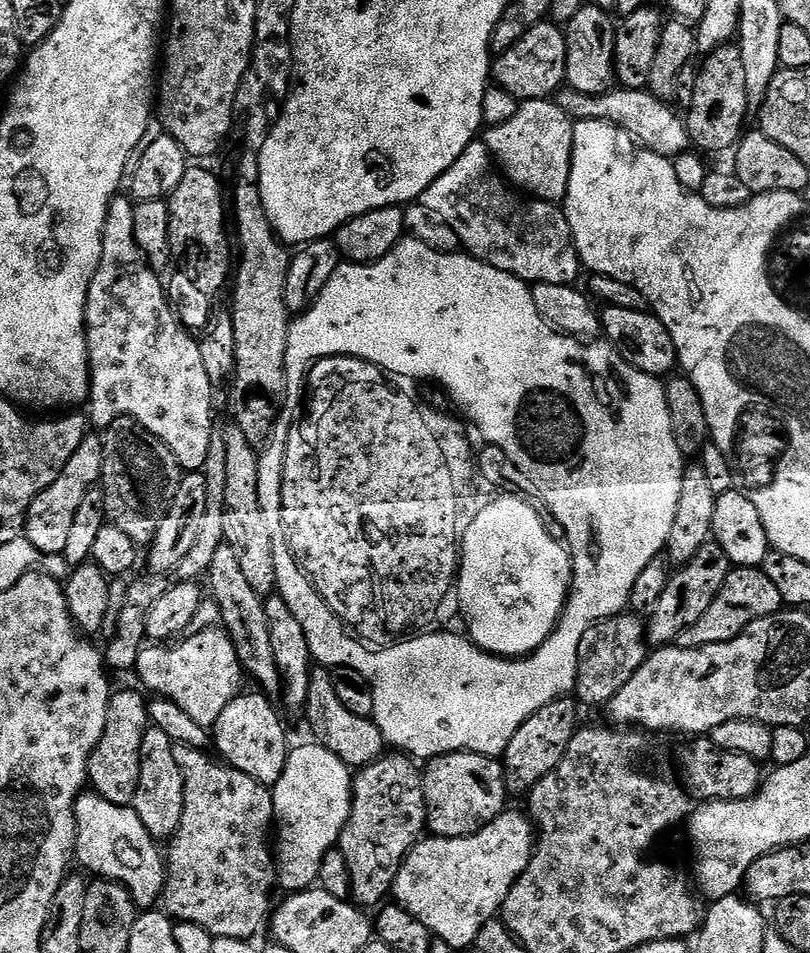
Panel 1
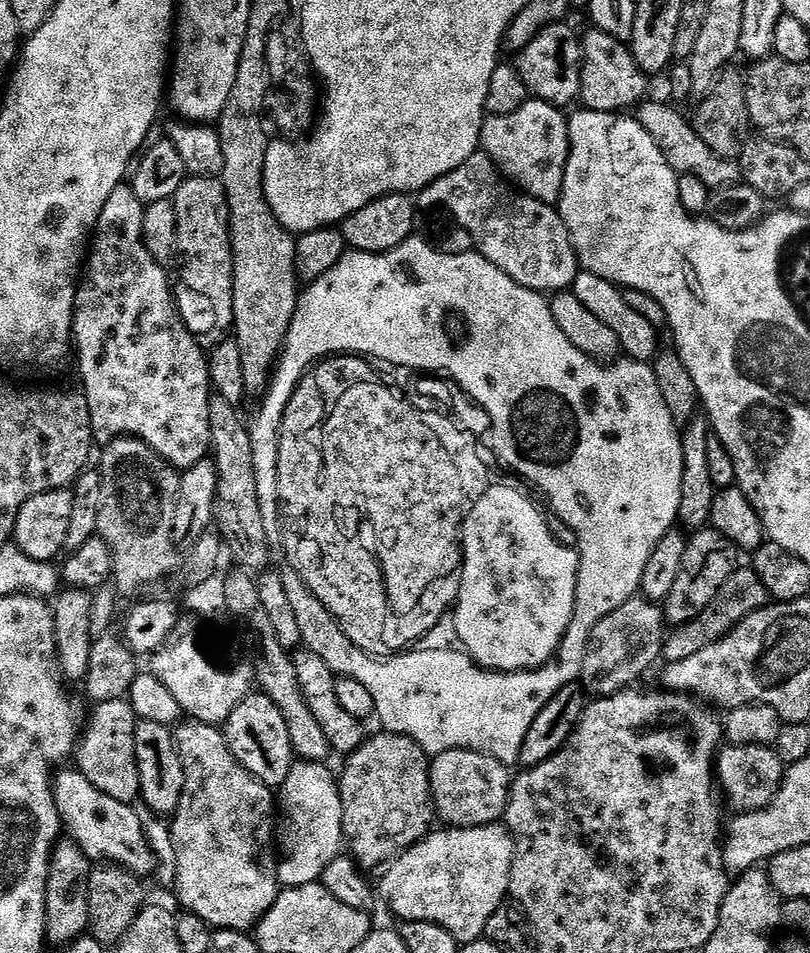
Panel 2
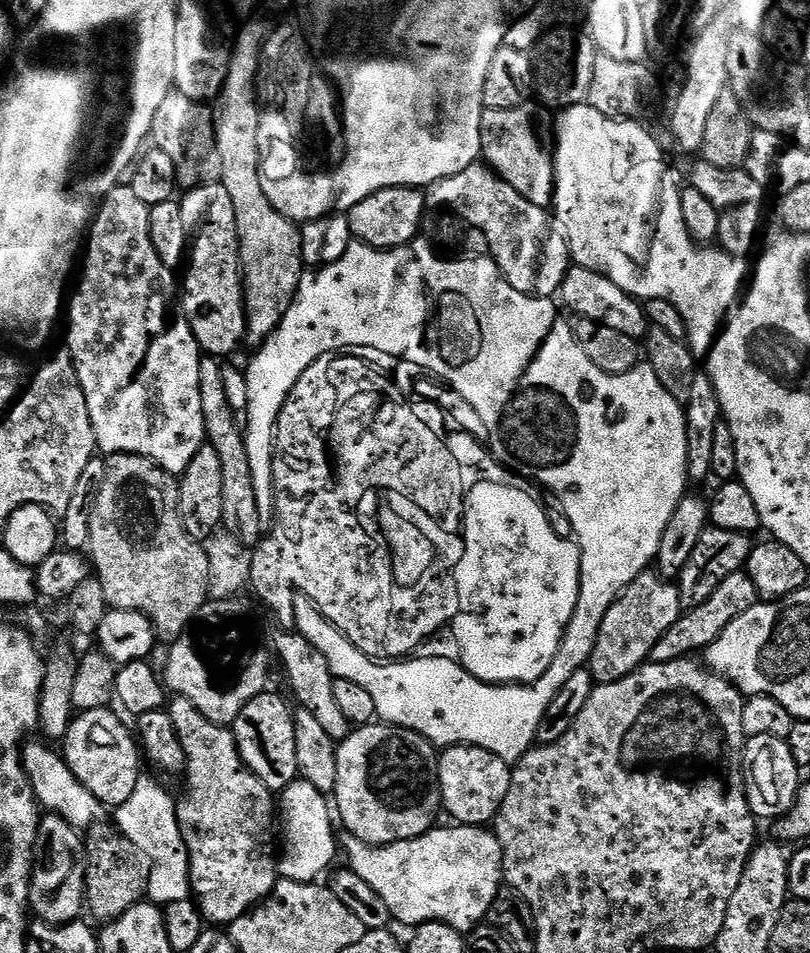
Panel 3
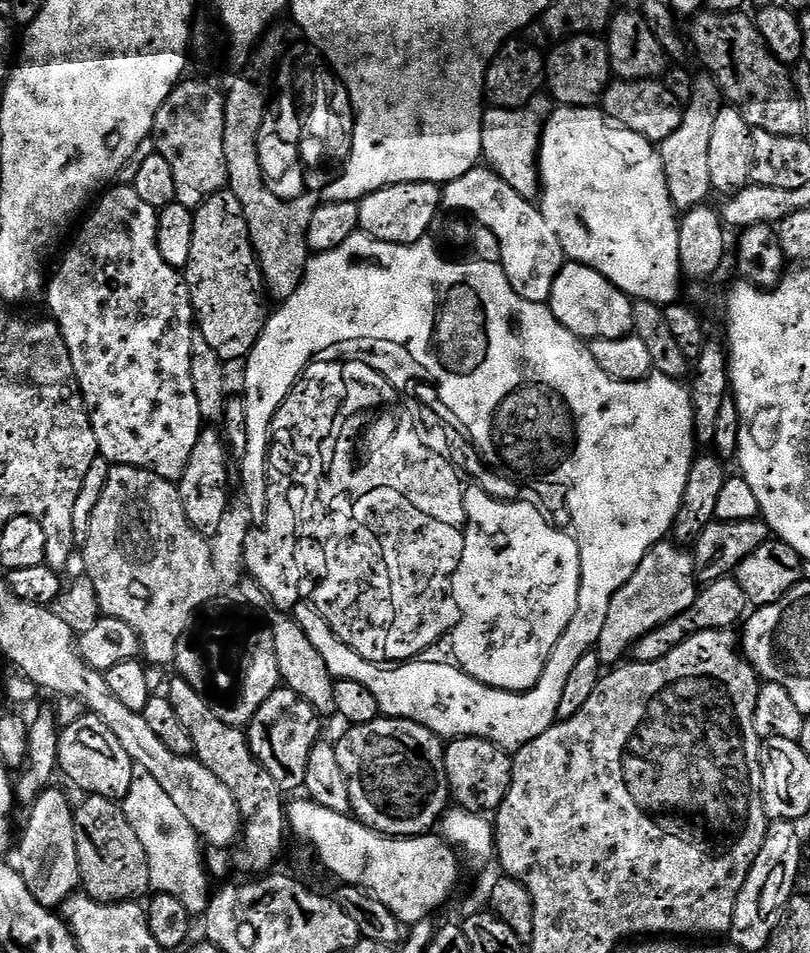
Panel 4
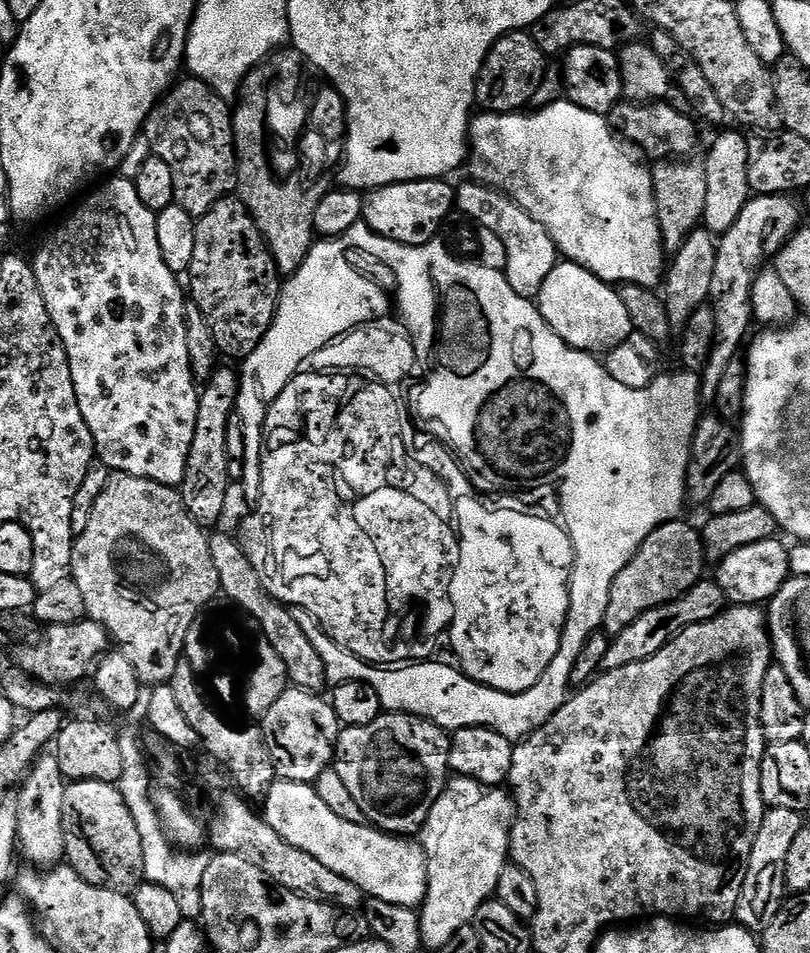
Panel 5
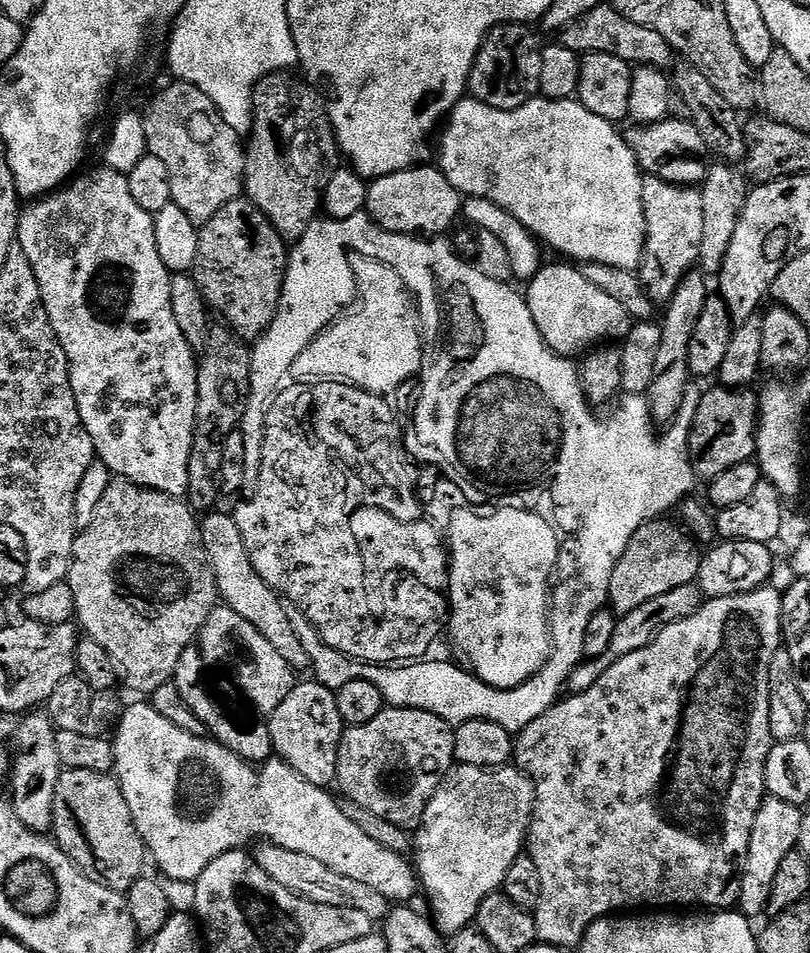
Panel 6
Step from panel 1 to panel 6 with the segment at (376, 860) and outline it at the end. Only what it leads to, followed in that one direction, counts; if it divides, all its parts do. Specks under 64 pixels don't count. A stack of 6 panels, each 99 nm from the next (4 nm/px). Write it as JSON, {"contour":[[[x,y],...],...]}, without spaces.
{"contour":[[[385,707],[374,722],[345,731],[338,750],[336,779],[343,795],[358,806],[409,830],[419,829],[430,798],[454,767],[453,725],[417,708]]]}

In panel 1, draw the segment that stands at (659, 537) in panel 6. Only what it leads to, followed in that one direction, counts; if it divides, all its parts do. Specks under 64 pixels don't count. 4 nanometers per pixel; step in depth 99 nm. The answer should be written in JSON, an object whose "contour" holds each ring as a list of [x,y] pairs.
{"contour":[[[621,614],[599,620],[590,630],[586,630],[581,644],[578,646],[578,674],[574,696],[581,705],[600,704],[607,706],[634,678],[634,674],[641,668],[650,655],[650,645],[646,624],[635,614]]]}

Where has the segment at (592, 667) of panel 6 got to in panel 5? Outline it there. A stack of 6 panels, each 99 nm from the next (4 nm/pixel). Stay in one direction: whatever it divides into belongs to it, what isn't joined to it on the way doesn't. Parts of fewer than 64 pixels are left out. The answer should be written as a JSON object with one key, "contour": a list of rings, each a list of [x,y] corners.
{"contour":[[[701,578],[694,586],[690,586],[690,590],[686,590],[686,594],[682,594],[674,602],[666,602],[654,610],[646,610],[646,614],[642,614],[642,618],[634,618],[634,622],[630,622],[630,626],[626,626],[622,634],[611,637],[606,658],[602,658],[600,663],[601,669],[605,672],[622,670],[622,666],[642,662],[658,654],[658,650],[662,650],[682,630],[698,622],[710,622],[710,618],[723,612],[725,607],[722,586],[718,586],[715,579]]]}

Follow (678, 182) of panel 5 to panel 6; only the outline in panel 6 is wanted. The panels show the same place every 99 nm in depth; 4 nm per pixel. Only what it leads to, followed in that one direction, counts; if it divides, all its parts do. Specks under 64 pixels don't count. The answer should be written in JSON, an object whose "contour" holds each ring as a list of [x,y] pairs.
{"contour":[[[644,176],[644,253],[638,275],[640,285],[657,306],[666,306],[674,298],[684,277],[697,265],[702,246],[702,194],[696,186],[667,184],[661,176]]]}

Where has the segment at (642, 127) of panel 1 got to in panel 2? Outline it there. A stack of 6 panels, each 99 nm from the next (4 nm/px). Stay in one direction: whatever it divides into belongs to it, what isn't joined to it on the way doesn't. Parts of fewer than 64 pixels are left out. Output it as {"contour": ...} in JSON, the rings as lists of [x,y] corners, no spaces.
{"contour":[[[648,98],[635,109],[635,119],[640,121],[640,125],[654,138],[656,148],[664,156],[665,162],[673,168],[680,176],[693,176],[706,182],[708,189],[725,188],[731,184],[741,183],[740,161],[736,158],[719,156],[698,138],[695,127],[679,112],[679,107],[671,103],[663,104],[660,100]]]}

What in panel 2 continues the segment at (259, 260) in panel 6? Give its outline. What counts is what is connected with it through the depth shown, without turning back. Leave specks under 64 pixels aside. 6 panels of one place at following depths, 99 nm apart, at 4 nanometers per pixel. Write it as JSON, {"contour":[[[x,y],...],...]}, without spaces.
{"contour":[[[189,175],[176,192],[174,203],[178,218],[176,250],[180,278],[190,291],[206,300],[209,309],[209,316],[185,315],[183,322],[193,336],[202,338],[205,345],[215,346],[227,333],[224,331],[232,328],[234,318],[232,239],[224,185],[215,176]]]}

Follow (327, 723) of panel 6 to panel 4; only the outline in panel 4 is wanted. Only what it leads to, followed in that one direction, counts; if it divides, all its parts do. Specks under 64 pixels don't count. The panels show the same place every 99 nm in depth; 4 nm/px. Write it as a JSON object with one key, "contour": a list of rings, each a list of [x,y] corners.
{"contour":[[[283,686],[276,689],[262,706],[258,706],[258,714],[246,726],[248,745],[256,761],[274,778],[281,793],[289,794],[297,788],[303,789],[306,778],[306,761],[310,758],[310,750],[321,739],[321,717],[294,690]]]}

